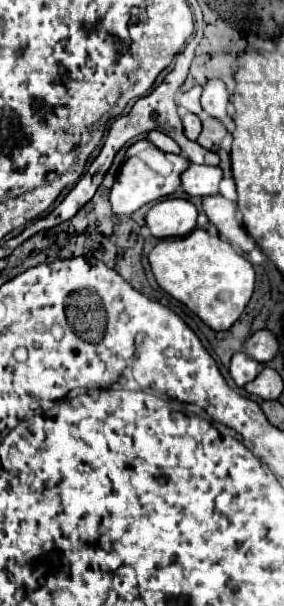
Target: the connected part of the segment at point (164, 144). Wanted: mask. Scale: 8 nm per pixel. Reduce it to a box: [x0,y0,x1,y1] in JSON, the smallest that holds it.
[147,130,181,154]

